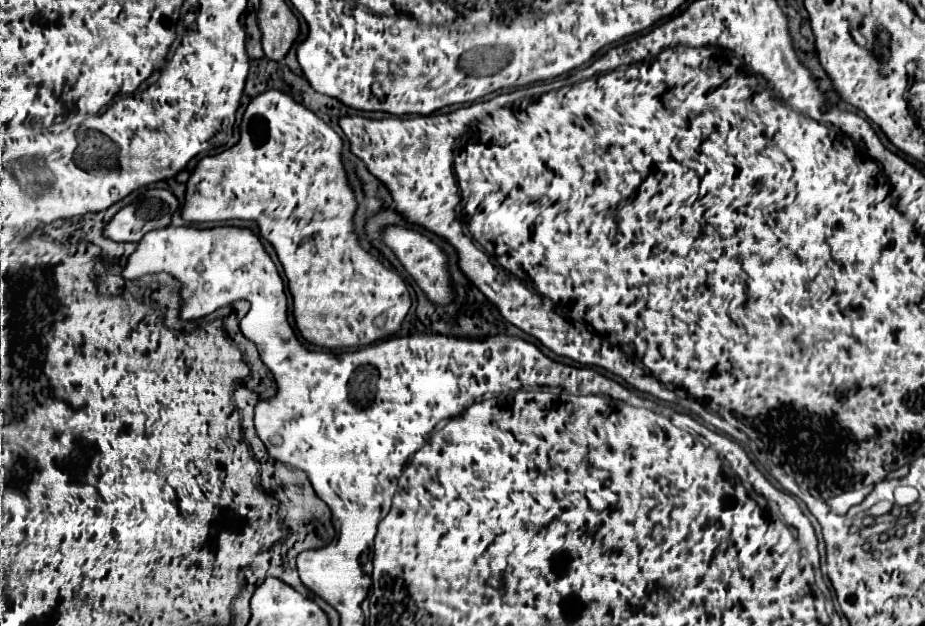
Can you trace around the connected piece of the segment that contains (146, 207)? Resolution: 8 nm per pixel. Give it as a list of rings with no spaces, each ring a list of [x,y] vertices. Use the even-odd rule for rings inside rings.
[[[146,189],[134,203],[120,209],[104,227],[104,235],[112,241],[138,243],[150,229],[170,225],[172,213],[178,211],[176,197],[166,189]]]

